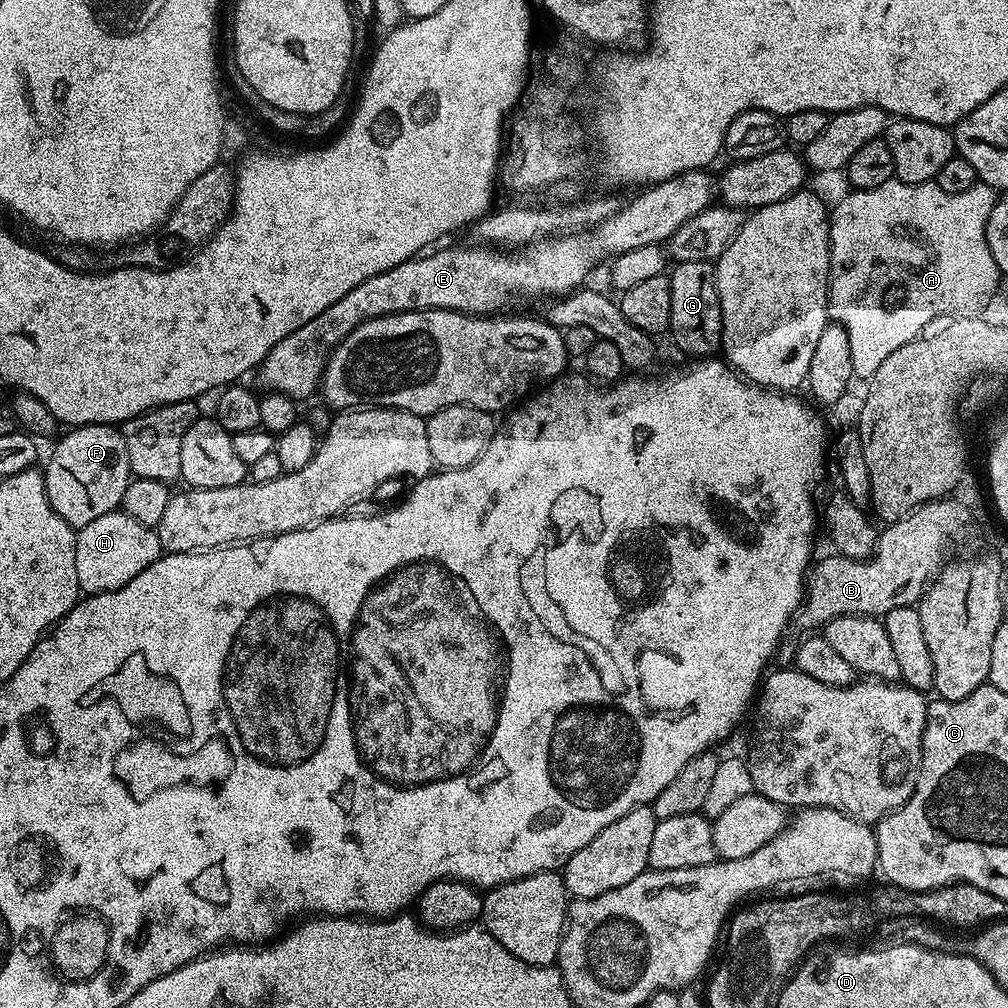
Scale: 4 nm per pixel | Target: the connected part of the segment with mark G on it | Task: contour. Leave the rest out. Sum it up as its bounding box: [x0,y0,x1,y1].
[668,260,722,357]

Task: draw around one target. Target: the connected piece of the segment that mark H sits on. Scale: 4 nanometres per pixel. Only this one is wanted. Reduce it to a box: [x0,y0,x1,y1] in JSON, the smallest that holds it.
[75,510,162,595]

